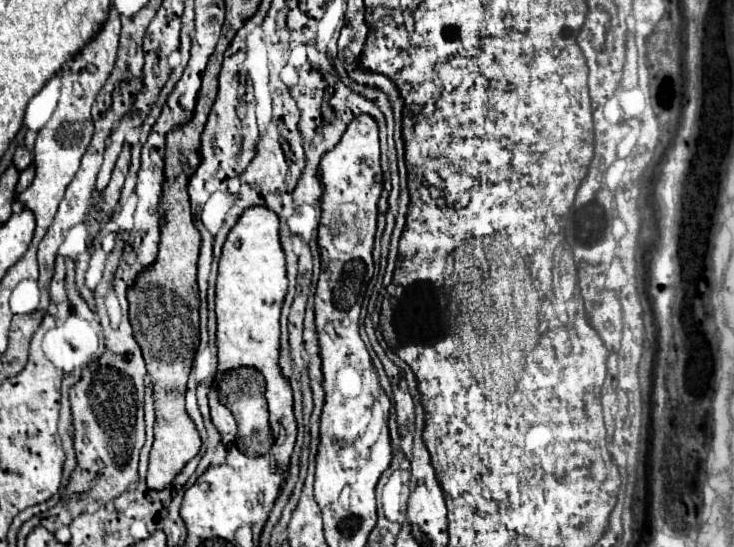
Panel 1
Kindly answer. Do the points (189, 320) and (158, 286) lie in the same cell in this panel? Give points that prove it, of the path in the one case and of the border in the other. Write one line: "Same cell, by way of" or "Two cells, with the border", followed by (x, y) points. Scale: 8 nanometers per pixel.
Same cell, by way of (169, 308)

